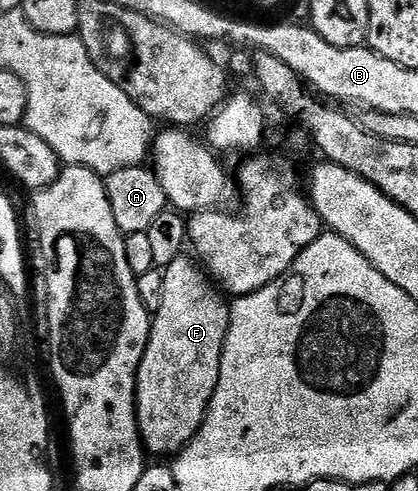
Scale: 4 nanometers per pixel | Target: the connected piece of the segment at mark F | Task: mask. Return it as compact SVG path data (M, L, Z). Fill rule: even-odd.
M184 259L167 266L162 285L164 306L155 310L151 339L136 380L136 399L143 410L142 440L156 453L183 449L190 437L188 425L196 427L203 422L220 382L228 325L232 321L229 302L220 298L221 290L211 280L192 281L191 275L184 273L187 269Z

